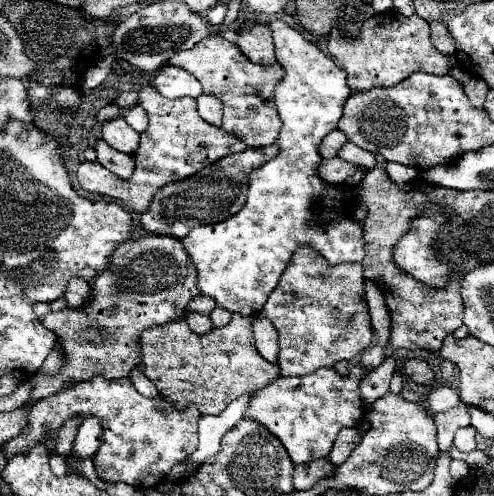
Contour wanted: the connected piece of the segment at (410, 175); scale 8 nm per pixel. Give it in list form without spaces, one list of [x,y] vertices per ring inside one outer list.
[[[387,162],[385,164],[385,172],[389,174],[389,180],[393,180],[395,184],[407,184],[411,180],[417,180],[419,172],[411,166],[403,166],[397,162]]]

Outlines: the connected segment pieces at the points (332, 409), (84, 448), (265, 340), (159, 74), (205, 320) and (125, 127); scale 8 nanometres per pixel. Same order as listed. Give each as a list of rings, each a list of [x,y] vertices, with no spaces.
[[[351,366],[349,376],[341,376],[335,368],[319,368],[317,372],[305,376],[279,376],[277,380],[255,392],[255,398],[245,416],[265,424],[265,428],[269,428],[269,432],[275,434],[281,440],[281,444],[287,448],[293,464],[307,464],[311,460],[325,458],[331,452],[331,446],[339,430],[345,426],[357,426],[357,422],[361,420],[363,400],[359,392],[359,380],[365,374],[367,374],[365,368]]]
[[[85,418],[83,424],[79,426],[77,438],[75,438],[75,446],[73,446],[73,456],[79,458],[91,458],[97,450],[97,446],[101,444],[101,436],[103,436],[103,428],[99,424],[97,418]]]
[[[263,314],[253,316],[253,338],[255,338],[257,352],[265,360],[275,364],[277,354],[279,354],[279,340],[277,340],[277,330],[267,316],[263,316]]]
[[[163,66],[155,72],[155,82],[153,82],[155,90],[165,96],[165,98],[183,98],[183,96],[201,96],[201,84],[195,80],[195,76],[191,76],[189,72],[185,72],[183,68],[177,66]]]
[[[197,312],[187,314],[187,324],[195,334],[207,334],[213,328],[211,318],[205,316],[205,314],[197,314]]]
[[[121,116],[103,124],[103,140],[123,154],[133,154],[139,146],[139,132],[135,132]]]

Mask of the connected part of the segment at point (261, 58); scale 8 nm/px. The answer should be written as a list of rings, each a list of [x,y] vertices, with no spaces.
[[[255,24],[249,32],[237,32],[239,50],[255,64],[275,64],[273,38],[267,24]]]

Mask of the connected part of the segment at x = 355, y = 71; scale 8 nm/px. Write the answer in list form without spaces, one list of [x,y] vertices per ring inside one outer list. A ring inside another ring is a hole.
[[[397,10],[375,14],[365,20],[361,34],[347,38],[337,28],[331,30],[327,40],[329,54],[343,66],[347,72],[347,86],[351,90],[367,90],[375,86],[395,86],[413,72],[427,74],[449,74],[453,64],[435,50],[429,40],[429,24],[417,14],[405,18]]]

